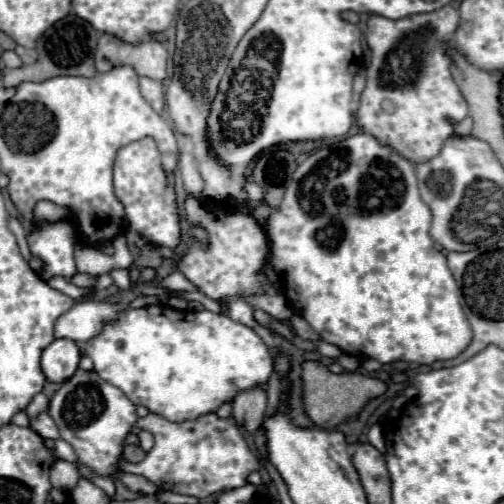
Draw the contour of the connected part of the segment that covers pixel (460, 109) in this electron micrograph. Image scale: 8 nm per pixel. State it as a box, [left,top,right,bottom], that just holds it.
[357,5,467,163]

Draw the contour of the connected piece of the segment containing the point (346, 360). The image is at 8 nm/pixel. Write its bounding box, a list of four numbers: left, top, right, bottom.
[337,353,361,372]

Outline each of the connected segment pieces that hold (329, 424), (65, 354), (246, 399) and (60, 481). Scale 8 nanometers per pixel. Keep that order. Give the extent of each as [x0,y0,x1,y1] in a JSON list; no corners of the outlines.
[[301,361,387,429],[41,339,79,383],[233,385,267,433],[49,461,79,491]]

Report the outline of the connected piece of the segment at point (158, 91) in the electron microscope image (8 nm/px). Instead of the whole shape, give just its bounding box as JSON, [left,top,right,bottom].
[139,77,165,113]

